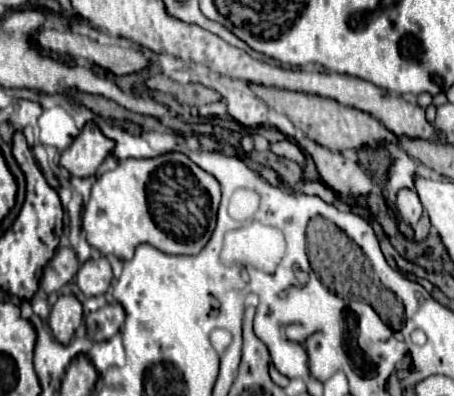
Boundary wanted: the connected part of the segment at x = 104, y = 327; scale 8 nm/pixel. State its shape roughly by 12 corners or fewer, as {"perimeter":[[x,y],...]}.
{"perimeter":[[120,303],[86,315],[88,337],[106,341],[122,327]]}

